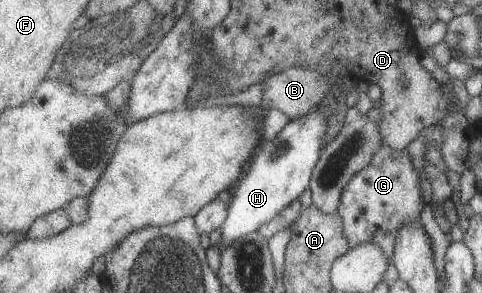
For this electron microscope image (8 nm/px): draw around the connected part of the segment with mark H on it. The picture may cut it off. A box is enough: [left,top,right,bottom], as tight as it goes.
[216,109,327,252]

